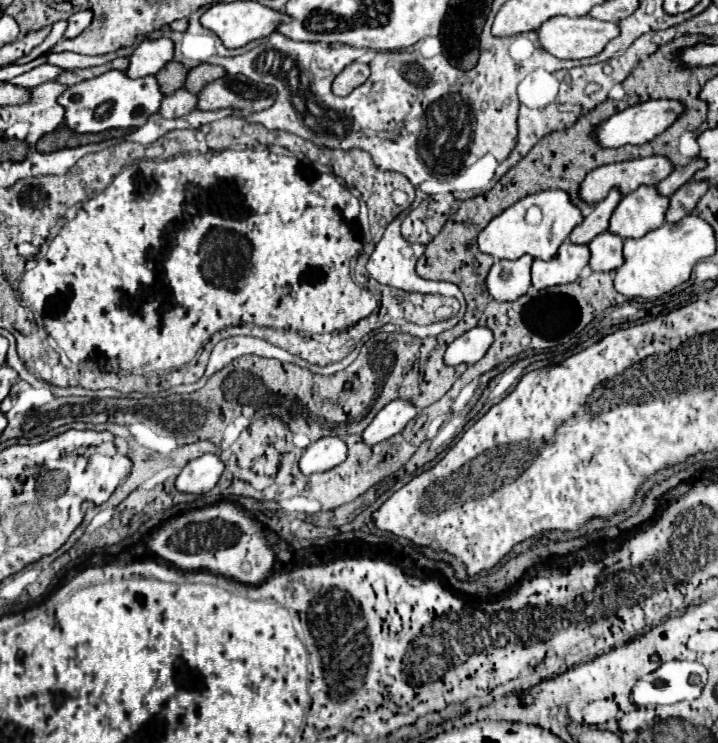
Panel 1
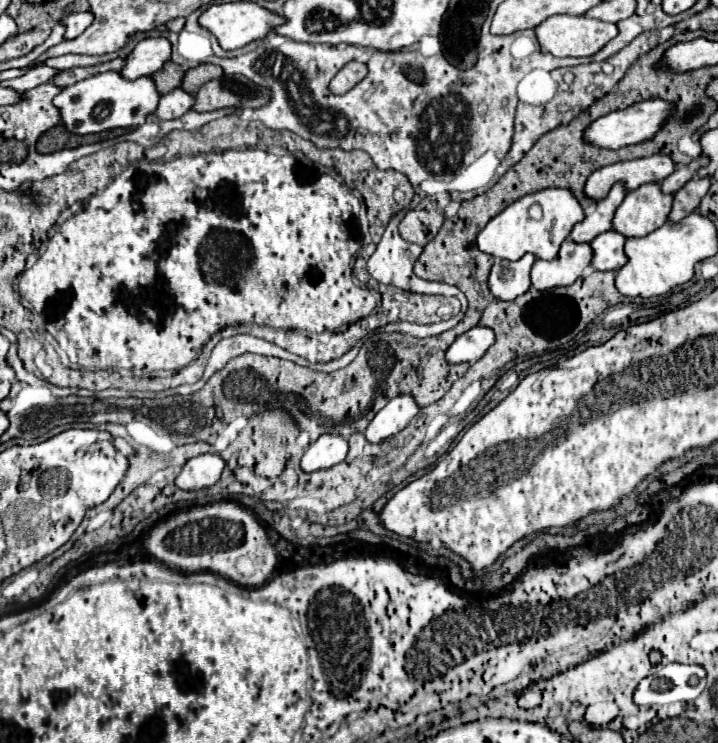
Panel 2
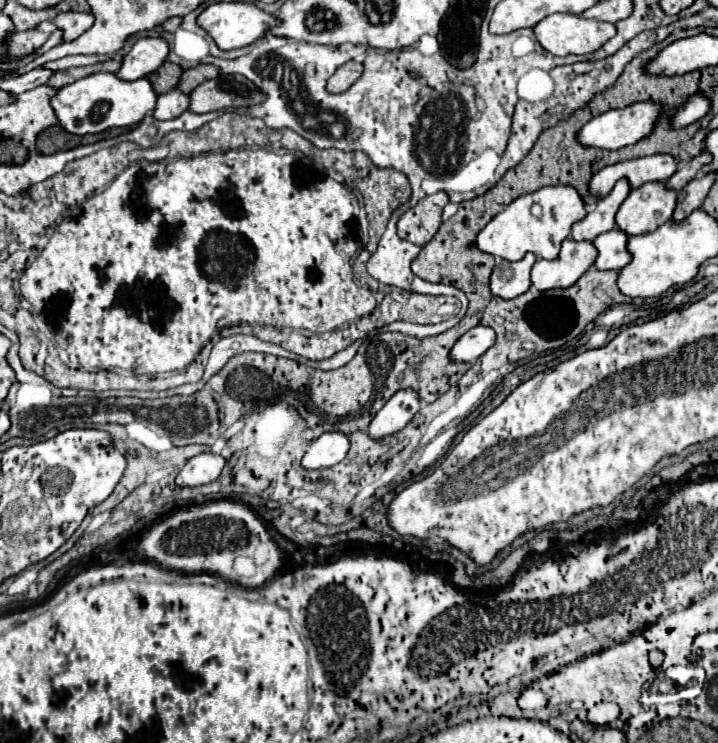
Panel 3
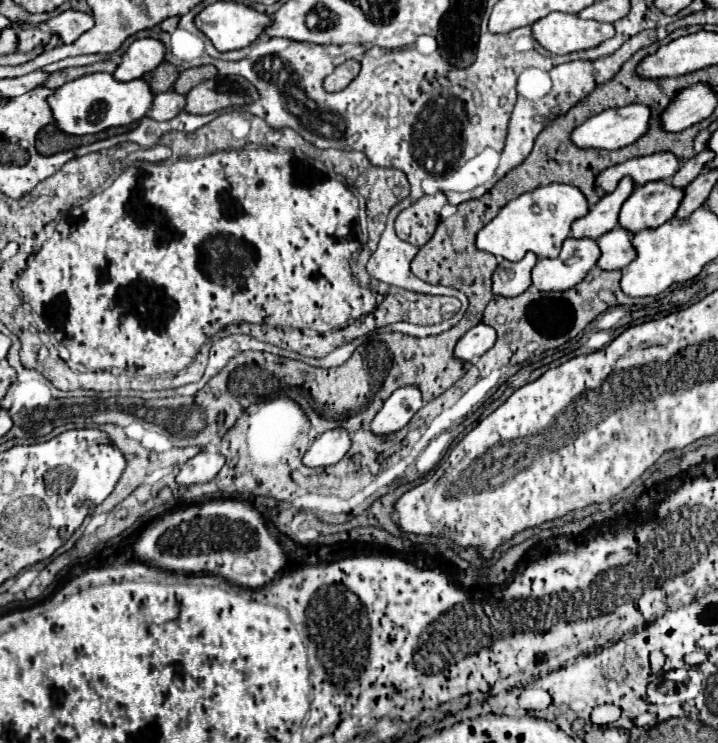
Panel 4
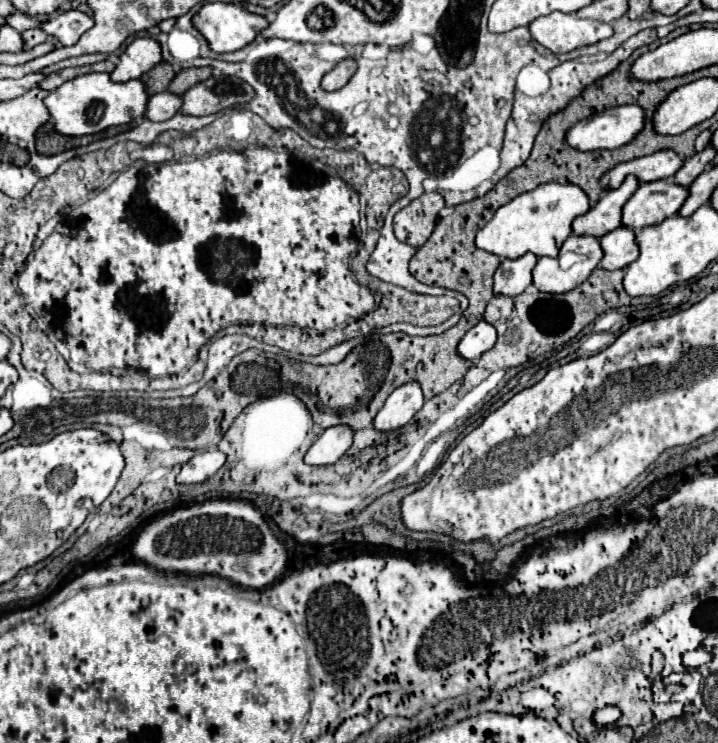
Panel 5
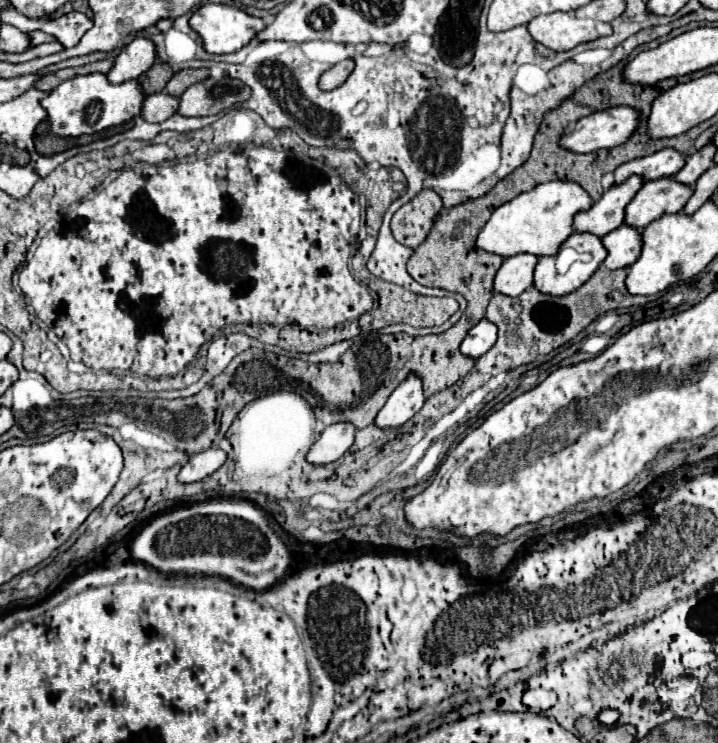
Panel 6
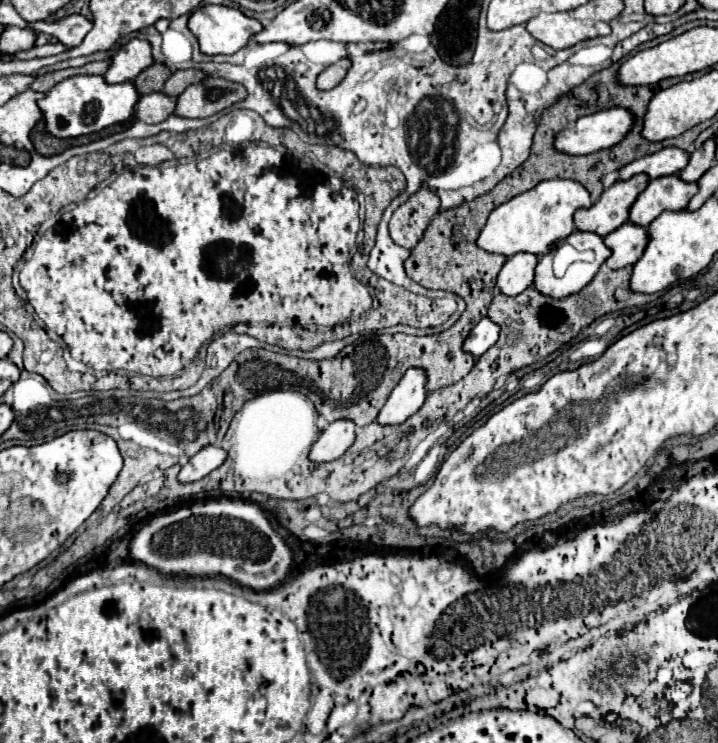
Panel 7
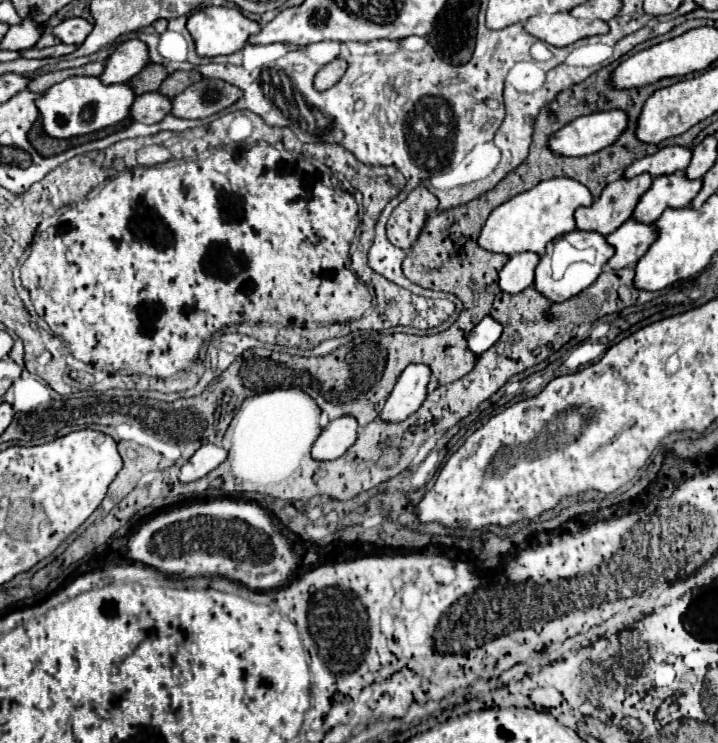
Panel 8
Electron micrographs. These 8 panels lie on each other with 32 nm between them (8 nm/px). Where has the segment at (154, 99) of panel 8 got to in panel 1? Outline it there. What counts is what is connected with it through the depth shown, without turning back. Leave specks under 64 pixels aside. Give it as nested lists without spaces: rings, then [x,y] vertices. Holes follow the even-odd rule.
[[[186,88],[174,92],[172,96],[166,96],[162,106],[160,106],[160,114],[164,118],[180,118],[180,116],[186,116],[188,112],[196,110],[196,104],[198,104],[198,96],[188,92]]]

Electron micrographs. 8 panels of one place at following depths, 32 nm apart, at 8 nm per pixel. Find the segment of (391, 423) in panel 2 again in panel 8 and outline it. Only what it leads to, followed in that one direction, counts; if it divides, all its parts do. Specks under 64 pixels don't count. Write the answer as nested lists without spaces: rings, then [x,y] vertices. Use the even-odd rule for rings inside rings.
[[[410,364],[398,378],[390,392],[386,406],[380,412],[384,422],[404,422],[426,400],[426,386],[430,382],[430,370],[424,364]]]

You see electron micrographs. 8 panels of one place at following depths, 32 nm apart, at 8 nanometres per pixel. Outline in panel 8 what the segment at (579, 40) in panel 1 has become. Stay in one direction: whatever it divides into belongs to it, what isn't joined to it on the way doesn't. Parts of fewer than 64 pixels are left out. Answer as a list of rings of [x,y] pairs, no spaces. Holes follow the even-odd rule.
[[[570,12],[532,16],[526,20],[524,28],[534,38],[538,38],[550,46],[556,46],[556,48],[570,46],[582,38],[588,38],[588,36],[608,34],[606,22],[602,22],[602,20],[578,20]]]

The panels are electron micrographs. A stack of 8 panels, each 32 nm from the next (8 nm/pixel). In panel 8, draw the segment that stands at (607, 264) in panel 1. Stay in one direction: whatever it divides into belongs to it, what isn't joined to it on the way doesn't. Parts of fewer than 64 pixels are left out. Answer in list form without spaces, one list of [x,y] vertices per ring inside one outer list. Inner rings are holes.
[[[626,220],[616,232],[606,236],[608,244],[614,248],[614,256],[608,260],[608,266],[620,270],[624,266],[634,266],[656,240],[656,232],[650,224],[640,224],[636,220]]]

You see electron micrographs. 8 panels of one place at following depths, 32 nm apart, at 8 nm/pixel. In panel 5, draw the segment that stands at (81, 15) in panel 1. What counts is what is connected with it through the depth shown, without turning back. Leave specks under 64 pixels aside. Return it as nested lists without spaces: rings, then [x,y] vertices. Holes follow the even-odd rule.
[[[68,10],[56,18],[46,20],[40,24],[50,36],[54,36],[62,46],[72,46],[78,42],[78,38],[94,26],[92,16],[78,12],[78,10]]]

